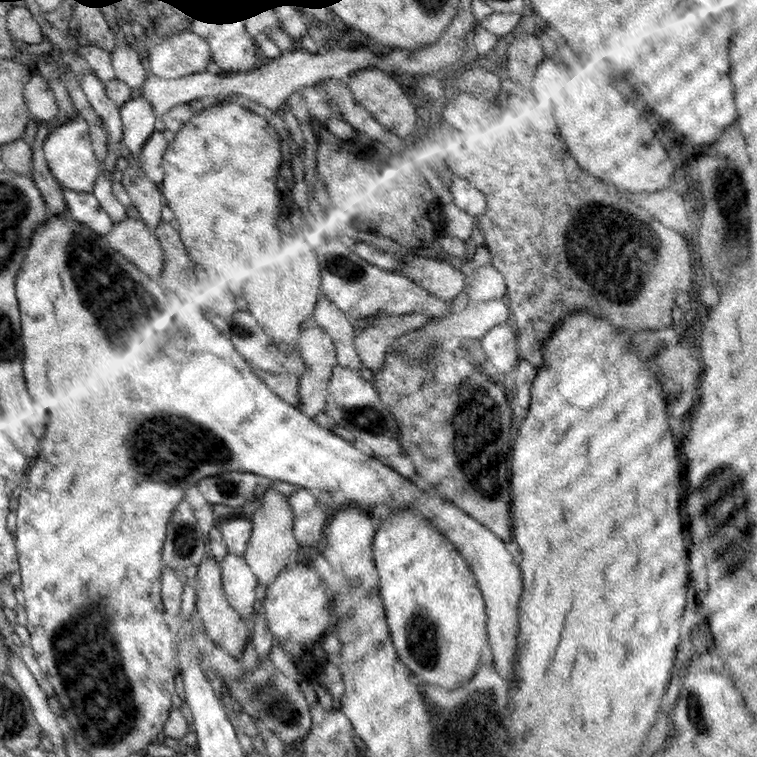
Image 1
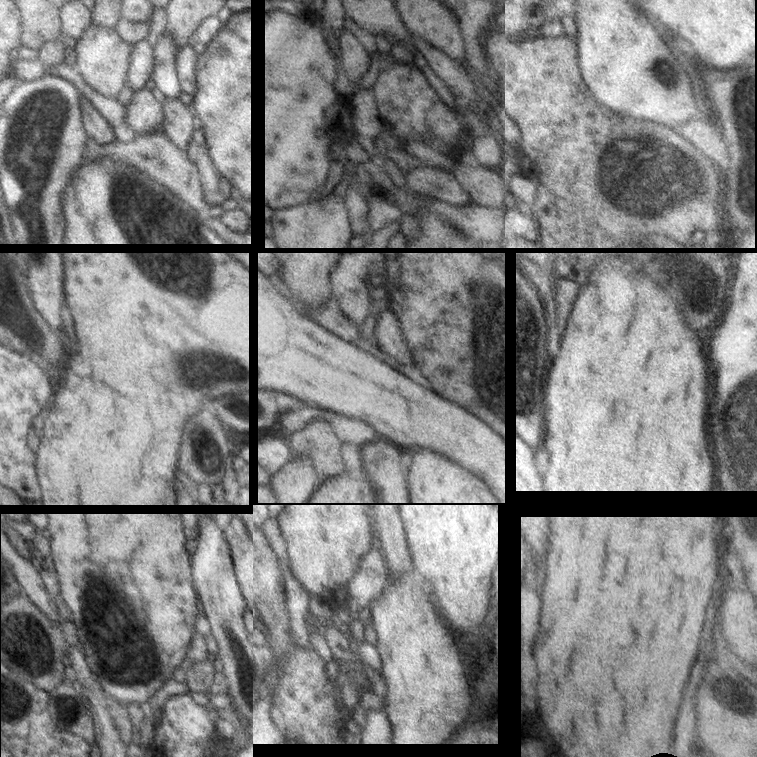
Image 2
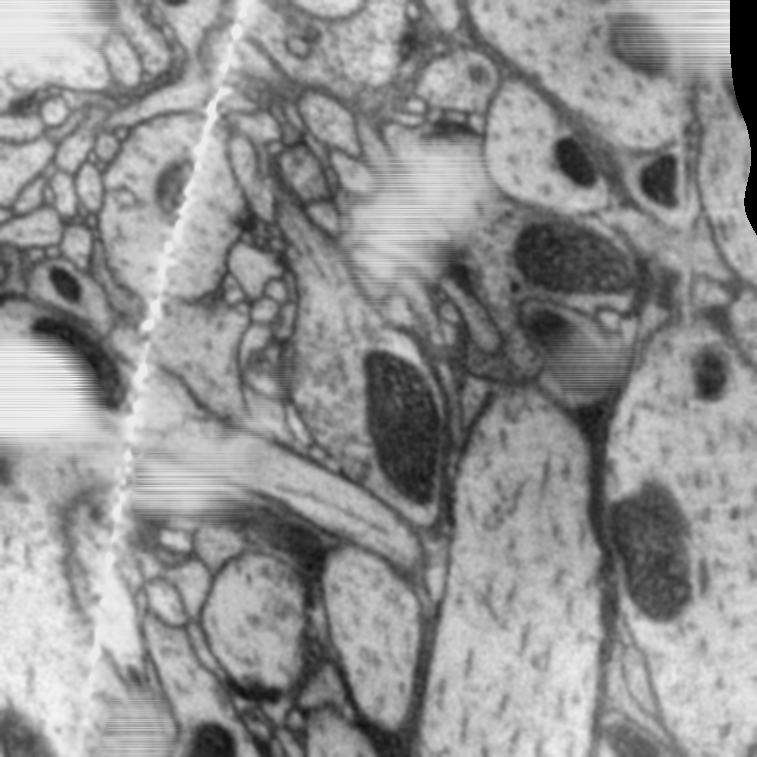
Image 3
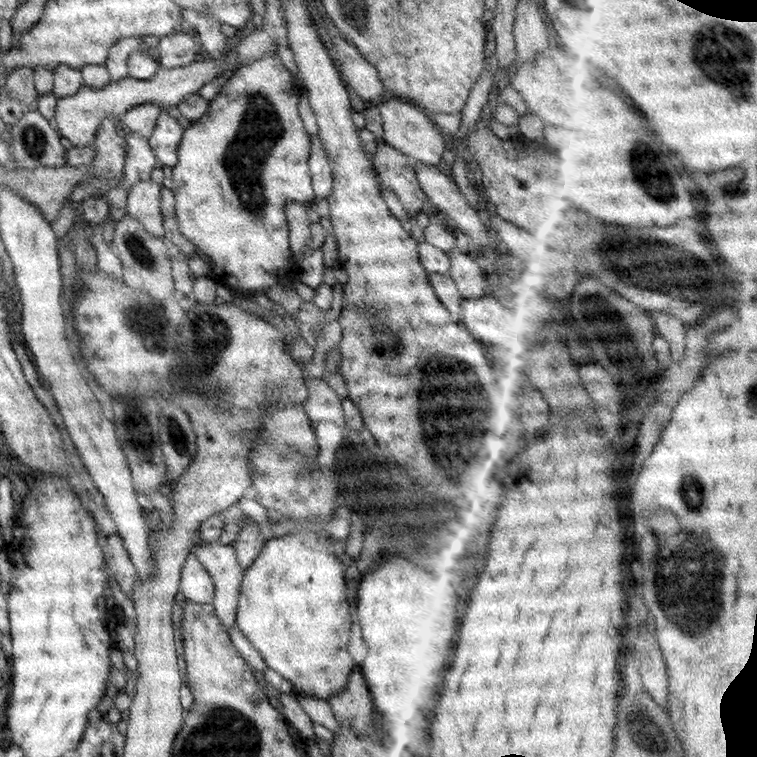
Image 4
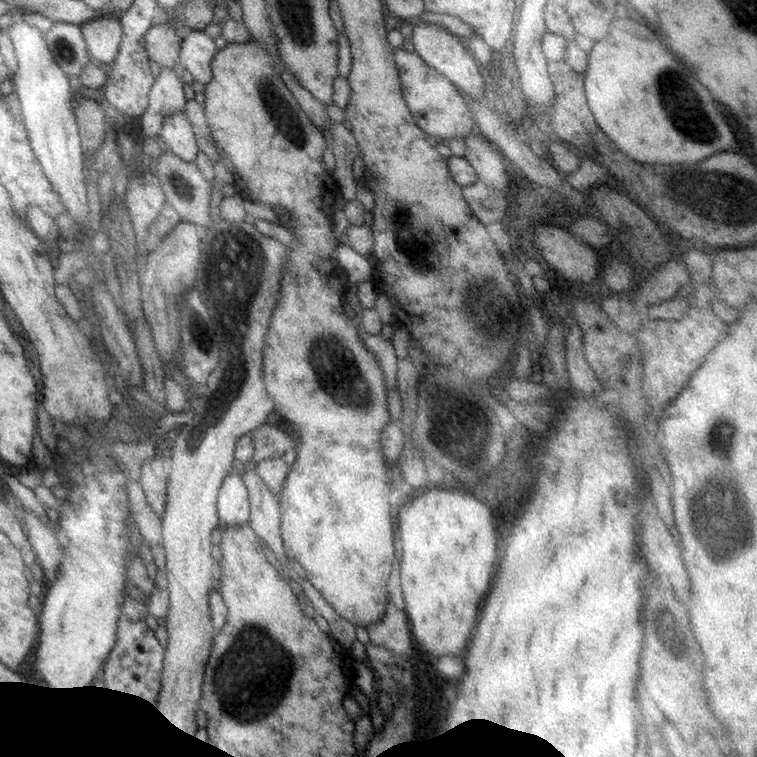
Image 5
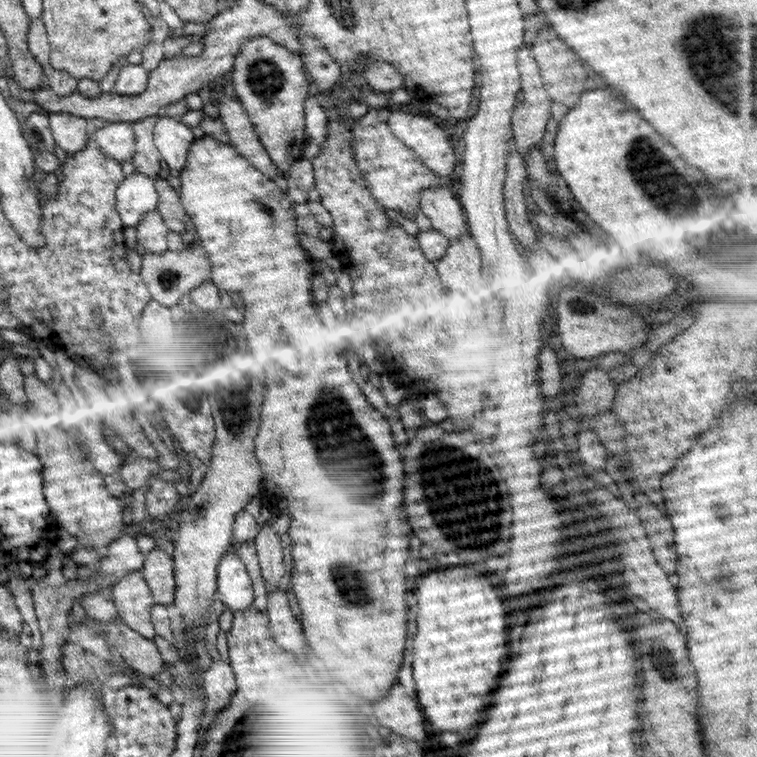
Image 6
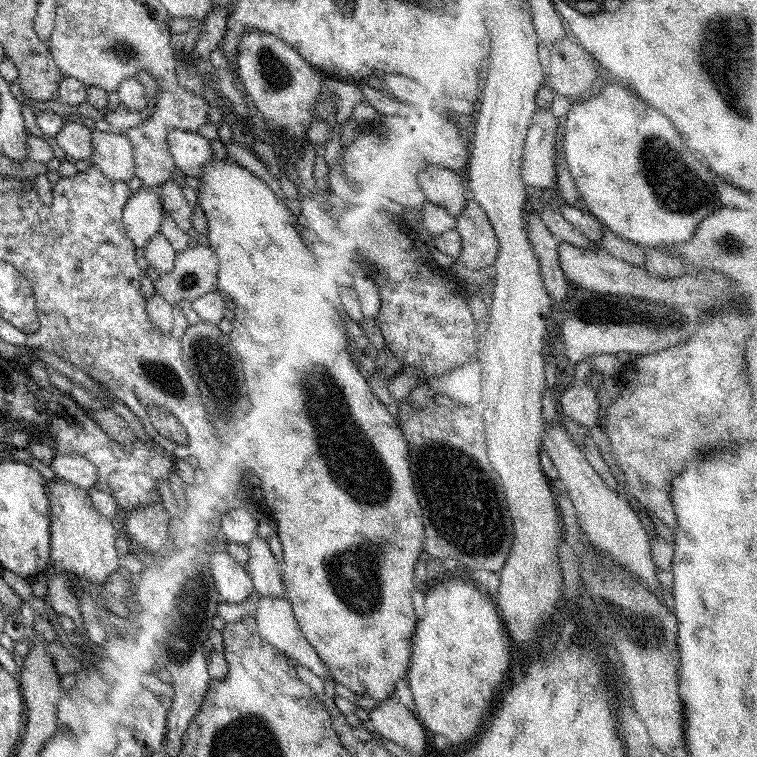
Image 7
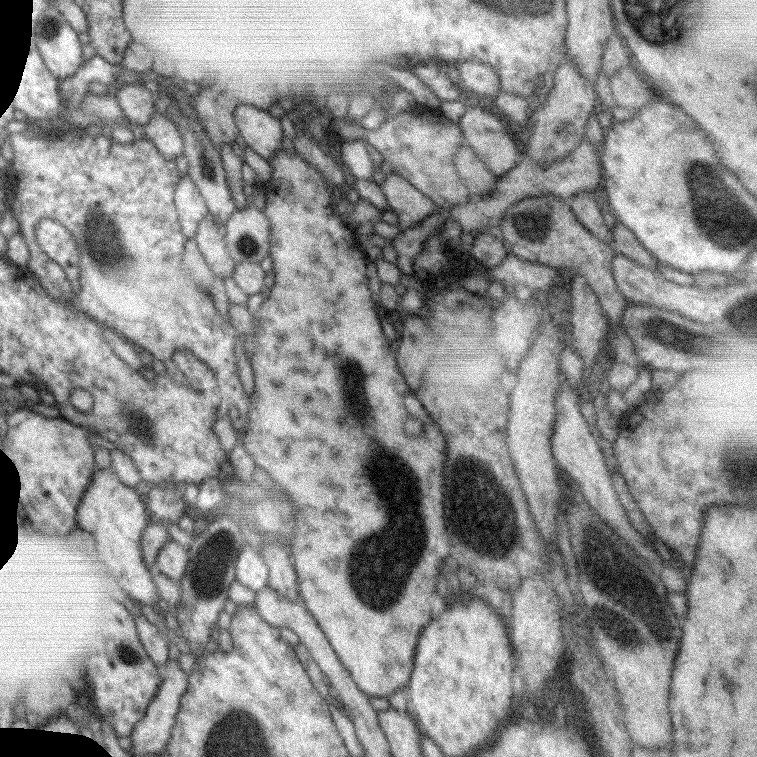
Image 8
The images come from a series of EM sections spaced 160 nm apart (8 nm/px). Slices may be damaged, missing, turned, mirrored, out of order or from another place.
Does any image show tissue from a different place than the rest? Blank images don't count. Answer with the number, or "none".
none

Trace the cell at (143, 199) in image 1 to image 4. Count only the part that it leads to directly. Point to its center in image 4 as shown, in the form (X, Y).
(143, 199)

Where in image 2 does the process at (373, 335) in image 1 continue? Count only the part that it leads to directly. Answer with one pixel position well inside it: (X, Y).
(347, 279)

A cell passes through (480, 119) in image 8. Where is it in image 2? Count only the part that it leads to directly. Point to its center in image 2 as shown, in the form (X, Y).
(425, 17)

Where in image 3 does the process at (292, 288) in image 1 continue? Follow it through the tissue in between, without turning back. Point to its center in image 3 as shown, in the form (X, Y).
(199, 342)

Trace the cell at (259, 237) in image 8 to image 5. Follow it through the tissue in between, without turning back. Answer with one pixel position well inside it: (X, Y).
(185, 191)

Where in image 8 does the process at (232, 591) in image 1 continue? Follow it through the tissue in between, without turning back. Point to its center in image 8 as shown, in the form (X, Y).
(251, 570)

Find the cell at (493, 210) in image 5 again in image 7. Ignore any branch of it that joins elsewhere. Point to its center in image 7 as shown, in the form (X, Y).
(478, 244)

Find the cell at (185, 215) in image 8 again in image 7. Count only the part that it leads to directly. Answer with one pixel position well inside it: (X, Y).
(142, 214)

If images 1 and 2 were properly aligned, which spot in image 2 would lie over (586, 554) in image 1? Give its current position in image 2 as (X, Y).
(621, 464)

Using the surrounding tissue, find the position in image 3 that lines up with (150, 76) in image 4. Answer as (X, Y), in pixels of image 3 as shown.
(70, 129)

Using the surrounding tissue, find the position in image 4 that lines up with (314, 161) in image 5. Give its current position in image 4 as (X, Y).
(284, 248)

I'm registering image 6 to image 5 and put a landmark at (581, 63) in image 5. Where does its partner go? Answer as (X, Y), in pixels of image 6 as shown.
(548, 127)

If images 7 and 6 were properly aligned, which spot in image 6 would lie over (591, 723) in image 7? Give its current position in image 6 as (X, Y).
(596, 727)

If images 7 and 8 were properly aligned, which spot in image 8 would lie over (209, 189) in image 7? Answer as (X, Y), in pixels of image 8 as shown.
(261, 158)

